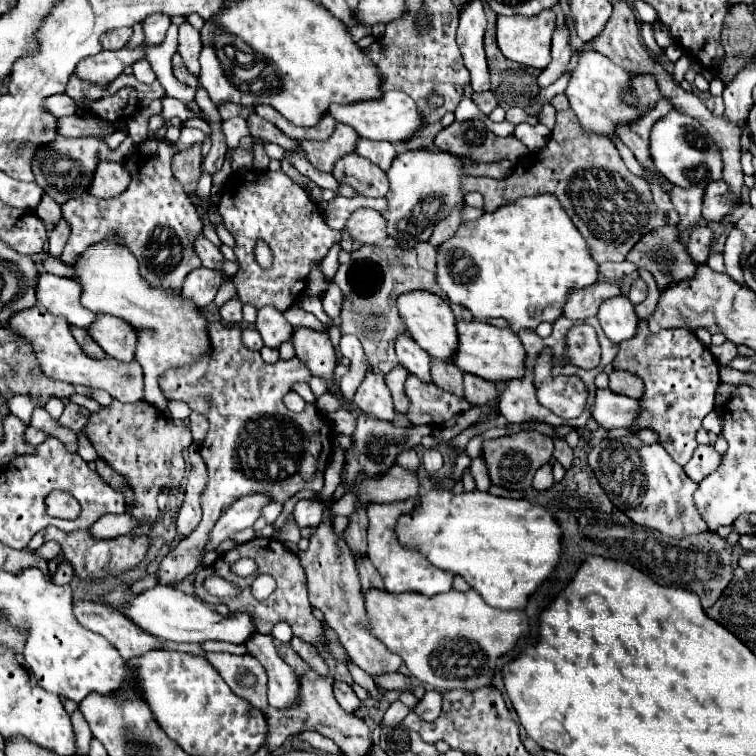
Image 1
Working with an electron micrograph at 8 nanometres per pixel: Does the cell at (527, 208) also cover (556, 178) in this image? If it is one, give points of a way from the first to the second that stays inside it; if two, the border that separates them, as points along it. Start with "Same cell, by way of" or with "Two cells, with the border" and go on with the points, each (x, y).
Two cells, with the border (500, 209), (503, 206), (513, 205), (524, 197), (554, 194), (554, 197), (557, 197), (564, 210)

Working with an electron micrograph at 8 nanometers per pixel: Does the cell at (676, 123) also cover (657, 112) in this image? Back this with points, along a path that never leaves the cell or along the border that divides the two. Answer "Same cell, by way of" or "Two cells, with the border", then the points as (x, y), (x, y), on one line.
Two cells, with the border (666, 177), (654, 165), (650, 151), (650, 135), (652, 134), (653, 126), (658, 121), (661, 121), (661, 118), (664, 118), (672, 109)

